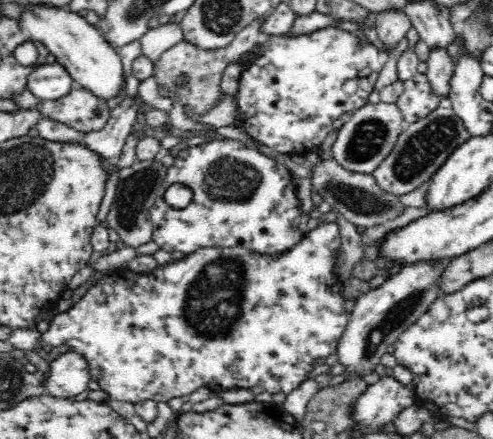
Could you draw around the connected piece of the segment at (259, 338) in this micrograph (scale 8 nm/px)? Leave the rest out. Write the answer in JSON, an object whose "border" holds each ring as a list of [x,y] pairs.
{"border":[[[333,218],[311,230],[295,247],[292,247],[291,251],[275,257],[259,255],[242,247],[203,247],[195,253],[185,254],[185,257],[180,260],[159,265],[155,271],[145,275],[130,269],[115,271],[111,276],[100,279],[67,311],[55,314],[47,331],[41,334],[32,351],[37,354],[38,348],[43,350],[47,346],[53,348],[63,343],[67,344],[71,351],[79,353],[87,361],[91,381],[98,383],[101,390],[109,395],[109,399],[134,405],[148,400],[168,403],[175,397],[189,396],[201,387],[207,387],[215,394],[234,388],[248,389],[258,385],[270,394],[283,393],[287,396],[304,383],[305,376],[313,369],[311,364],[314,364],[317,359],[327,358],[336,353],[337,342],[349,323],[349,313],[343,305],[341,293],[327,293],[327,287],[331,287],[329,283],[333,277],[333,265],[339,255],[340,243],[339,225]]]}

